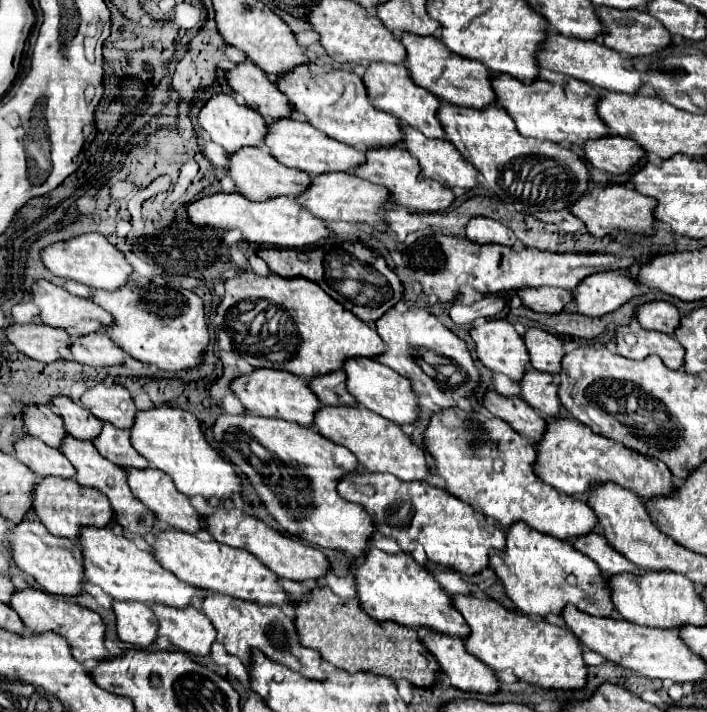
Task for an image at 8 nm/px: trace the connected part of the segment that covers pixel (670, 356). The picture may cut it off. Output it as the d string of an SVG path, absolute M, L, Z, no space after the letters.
M618 327L616 329L616 347L618 353L626 359L646 359L648 355L658 355L668 369L680 369L684 363L682 345L664 333Z

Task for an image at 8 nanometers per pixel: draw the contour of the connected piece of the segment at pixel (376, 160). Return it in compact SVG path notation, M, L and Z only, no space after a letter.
M396 147L368 149L366 151L366 163L352 169L352 173L358 175L360 179L368 179L376 185L388 187L390 193L392 193L392 201L396 201L396 205L416 209L416 211L422 211L422 213L442 213L456 199L454 191L450 187L444 187L442 183L436 183L432 179L422 179L418 161L406 149L400 149L400 147L398 149Z

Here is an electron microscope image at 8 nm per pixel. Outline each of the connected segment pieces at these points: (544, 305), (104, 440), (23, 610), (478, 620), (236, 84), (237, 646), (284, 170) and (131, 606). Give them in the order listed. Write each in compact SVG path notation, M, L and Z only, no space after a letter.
M524 287L518 291L518 297L528 309L550 315L558 315L566 311L566 307L574 301L574 293L560 287L540 287L540 289Z
M104 423L104 429L100 437L96 437L94 447L98 449L100 455L104 455L108 461L122 465L122 467L134 467L134 469L148 469L148 461L136 453L136 449L130 443L128 431L118 429L110 423Z
M26 589L26 591L14 593L14 597L12 597L12 609L20 615L20 619L24 621L24 625L26 625L26 629L30 633L52 631L52 633L68 639L70 645L72 645L72 655L80 663L84 663L88 659L92 659L92 661L110 659L110 653L104 647L106 625L102 623L102 619L100 619L98 613L94 613L90 609L84 609L84 607L80 607L76 603L66 603L62 599L56 599L54 595L48 595L48 593L36 591L36 589Z
M452 595L454 607L464 615L468 627L472 629L470 637L466 639L466 649L476 655L480 661L490 665L494 671L502 669L512 669L518 679L538 685L546 691L556 689L556 691L580 691L588 683L588 667L582 659L582 645L580 641L570 633L562 631L556 625L546 623L540 617L528 617L528 615L518 615L514 611L506 611L498 601L482 601L474 595Z
M254 63L236 65L232 71L226 71L226 79L236 95L260 115L272 119L284 119L294 115L288 97L284 97L284 93L280 93L280 89L276 89L276 85L270 81L268 73L264 73Z
M210 593L202 603L202 611L212 621L218 633L216 641L224 645L228 655L240 657L246 669L252 661L252 651L258 649L260 653L268 655L272 661L280 665L288 665L288 669L296 669L296 673L302 673L302 677L326 681L326 673L322 671L320 653L316 653L314 649L304 649L300 645L294 621L286 617L280 607L264 607L264 605L250 603L250 601L240 601L236 597Z
M252 147L252 149L240 149L238 153L232 155L230 159L230 167L228 167L228 175L232 177L232 181L236 183L238 191L250 199L250 201L264 201L264 199L272 199L272 197L302 197L304 191L308 189L308 185L312 183L312 177L300 169L290 169L282 163L278 163L268 149L264 147Z
M116 601L114 613L120 641L138 649L148 649L154 645L158 637L158 621L148 605L136 601Z

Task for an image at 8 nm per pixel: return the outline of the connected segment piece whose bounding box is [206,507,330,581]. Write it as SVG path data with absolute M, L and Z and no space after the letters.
M220 507L212 515L212 519L206 519L206 525L208 525L206 531L210 535L214 535L216 541L252 553L260 563L264 563L270 571L274 571L282 579L292 579L292 581L310 581L312 579L312 581L318 581L320 577L324 577L330 571L330 561L326 559L326 555L320 549L316 549L312 545L306 545L298 539L284 537L278 531L264 525L262 521L248 517L238 509L222 509Z

